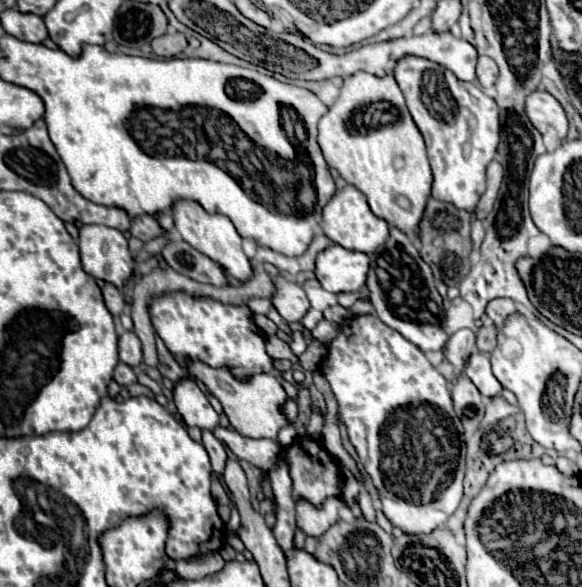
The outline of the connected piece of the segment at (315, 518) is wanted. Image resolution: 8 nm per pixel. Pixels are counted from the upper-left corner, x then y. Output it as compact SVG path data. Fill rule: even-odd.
M327 498L321 508L313 508L309 502L297 502L297 526L313 538L321 538L333 524L339 522L339 510L343 500Z

